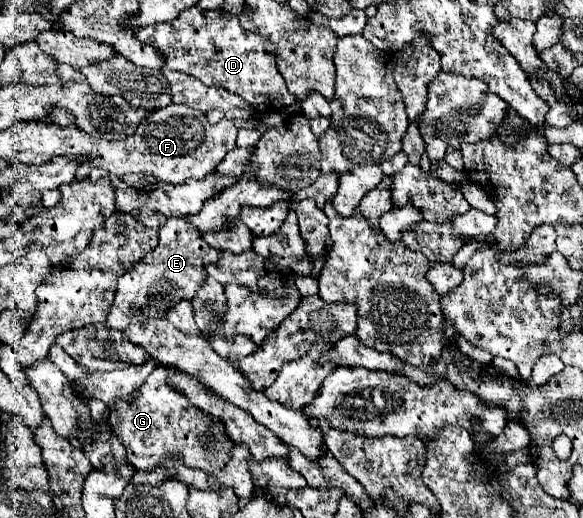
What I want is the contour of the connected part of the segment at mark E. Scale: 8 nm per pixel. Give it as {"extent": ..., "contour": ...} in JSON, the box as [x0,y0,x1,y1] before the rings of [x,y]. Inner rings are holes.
{"extent":[106,218,220,330],"contour":[[[168,218],[168,222],[160,228],[158,246],[118,278],[116,298],[106,320],[108,326],[124,330],[124,326],[128,326],[128,310],[132,310],[132,302],[136,302],[136,306],[144,306],[144,314],[152,314],[152,318],[164,318],[164,310],[168,310],[172,302],[190,300],[192,294],[200,290],[200,282],[206,278],[204,266],[214,258],[220,258],[220,254],[220,250],[204,242],[192,222],[184,218]]]}

